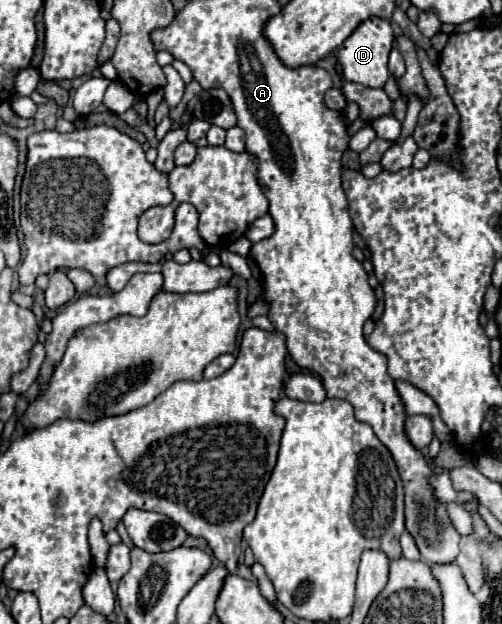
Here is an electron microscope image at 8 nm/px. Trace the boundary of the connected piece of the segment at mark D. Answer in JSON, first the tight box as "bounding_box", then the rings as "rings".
{"bounding_box":[337,16,394,88],"rings":[[[376,16],[364,20],[354,30],[354,34],[348,40],[344,40],[344,44],[338,50],[337,60],[340,60],[344,68],[344,78],[368,88],[382,88],[388,80],[388,54],[392,50],[392,44],[394,44],[394,34],[388,20]]]}

